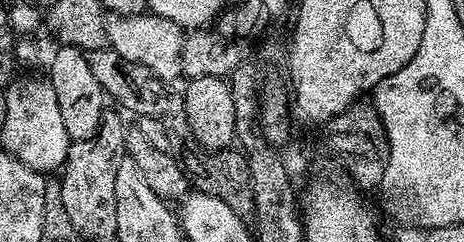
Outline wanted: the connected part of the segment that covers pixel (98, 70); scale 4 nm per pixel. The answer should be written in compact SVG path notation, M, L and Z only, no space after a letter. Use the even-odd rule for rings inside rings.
M106 49L86 50L87 62L93 70L97 83L101 83L104 94L115 101L120 101L136 118L148 117L157 119L169 138L169 152L177 164L187 174L187 180L198 192L213 195L213 199L221 199L221 203L229 203L230 209L238 217L247 219L254 214L253 183L249 175L249 163L246 152L238 148L203 149L201 143L193 135L193 127L189 125L189 115L185 113L185 103L172 86L155 77L149 67L141 67L141 63L129 63L129 59L121 59L117 51Z

